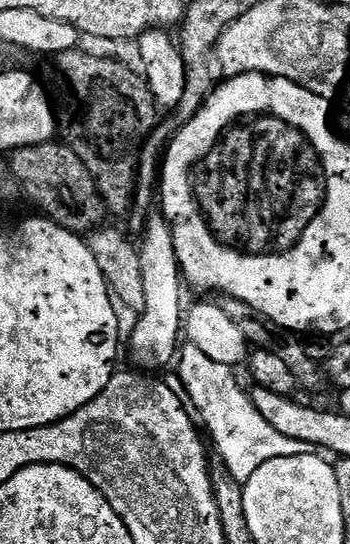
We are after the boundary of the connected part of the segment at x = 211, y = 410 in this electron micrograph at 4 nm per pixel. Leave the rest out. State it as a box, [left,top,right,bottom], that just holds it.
[177,344,313,483]

